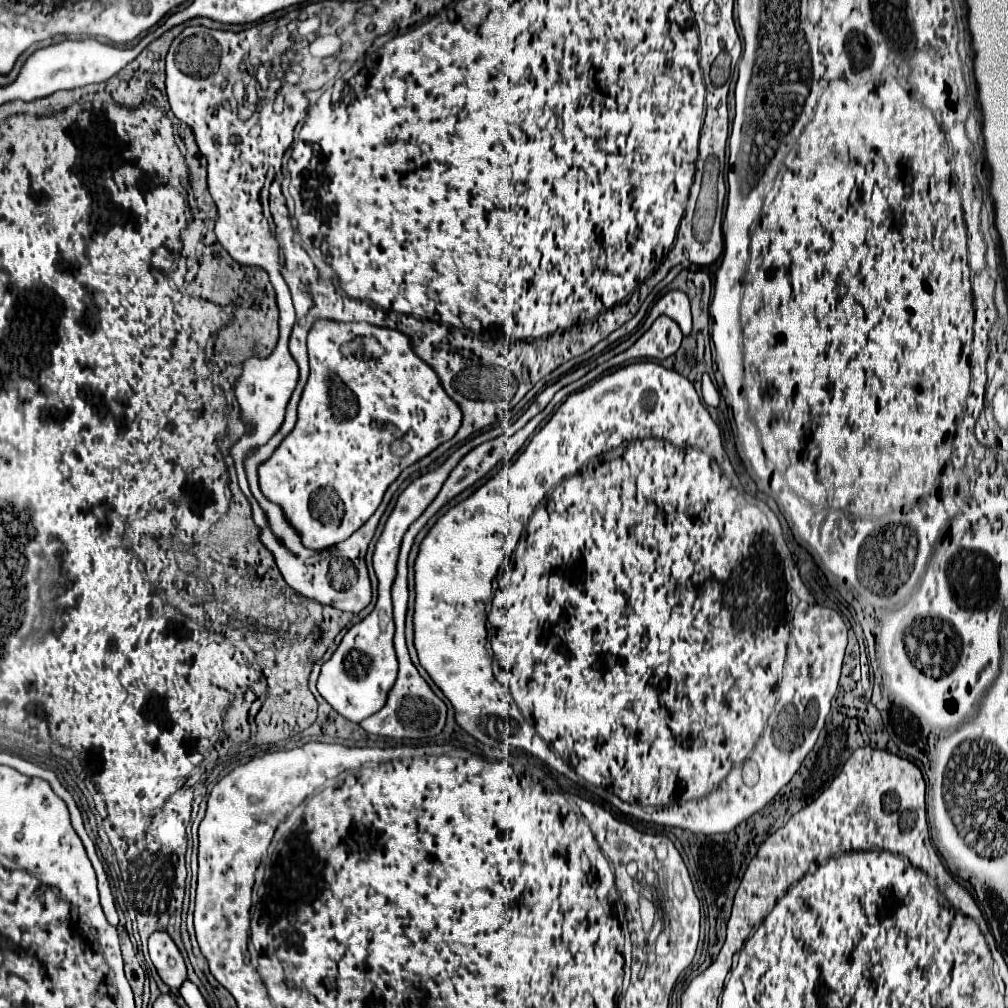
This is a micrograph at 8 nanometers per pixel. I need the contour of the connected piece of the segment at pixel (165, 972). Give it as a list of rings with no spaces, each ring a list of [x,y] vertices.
[[[155,931],[148,939],[148,952],[163,983],[179,989],[187,979],[187,969],[173,939],[165,931]]]

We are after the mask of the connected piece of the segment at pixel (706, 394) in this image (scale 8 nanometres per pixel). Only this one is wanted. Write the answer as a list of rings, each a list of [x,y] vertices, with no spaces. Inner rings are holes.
[[[703,375],[703,401],[711,407],[717,407],[719,405],[719,391],[715,389],[715,385],[711,383],[709,375]]]

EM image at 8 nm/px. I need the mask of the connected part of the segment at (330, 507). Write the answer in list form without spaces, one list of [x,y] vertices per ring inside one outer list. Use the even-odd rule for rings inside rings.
[[[317,319],[309,331],[307,349],[309,349],[311,375],[309,375],[309,381],[303,389],[301,401],[299,401],[297,423],[295,423],[293,431],[273,451],[273,455],[257,467],[259,489],[271,503],[275,503],[283,509],[291,527],[301,535],[301,543],[313,551],[329,549],[329,547],[345,541],[347,537],[351,537],[375,513],[375,509],[381,507],[379,503],[383,503],[387,493],[389,493],[386,511],[379,521],[365,556],[372,586],[372,600],[346,626],[346,629],[349,630],[371,613],[377,602],[378,580],[373,568],[372,557],[376,542],[399,495],[414,479],[441,465],[461,446],[459,439],[455,439],[455,446],[441,457],[437,457],[435,462],[429,461],[427,463],[425,461],[427,455],[433,453],[431,452],[433,449],[437,449],[445,441],[451,441],[451,437],[457,435],[459,427],[463,423],[473,423],[473,419],[463,421],[463,411],[461,411],[459,403],[453,401],[443,391],[439,375],[413,351],[411,337],[397,331],[397,329],[377,327],[371,323],[339,323],[339,321],[331,321],[331,319]],[[395,441],[409,443],[411,451],[407,455],[395,455],[391,451],[391,445]],[[397,479],[406,480],[399,483],[400,487],[397,487],[397,491],[389,491],[389,487],[393,483],[397,483]]]

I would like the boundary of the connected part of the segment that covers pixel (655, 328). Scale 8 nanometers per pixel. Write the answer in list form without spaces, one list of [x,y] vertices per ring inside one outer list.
[[[661,315],[649,327],[649,331],[641,339],[637,339],[637,343],[631,345],[627,351],[615,355],[607,363],[589,371],[587,383],[591,383],[595,377],[603,375],[605,371],[609,371],[609,369],[617,367],[629,359],[659,359],[659,361],[667,359],[669,355],[673,355],[681,347],[681,339],[683,339],[683,333],[681,333],[679,325],[671,317]]]

